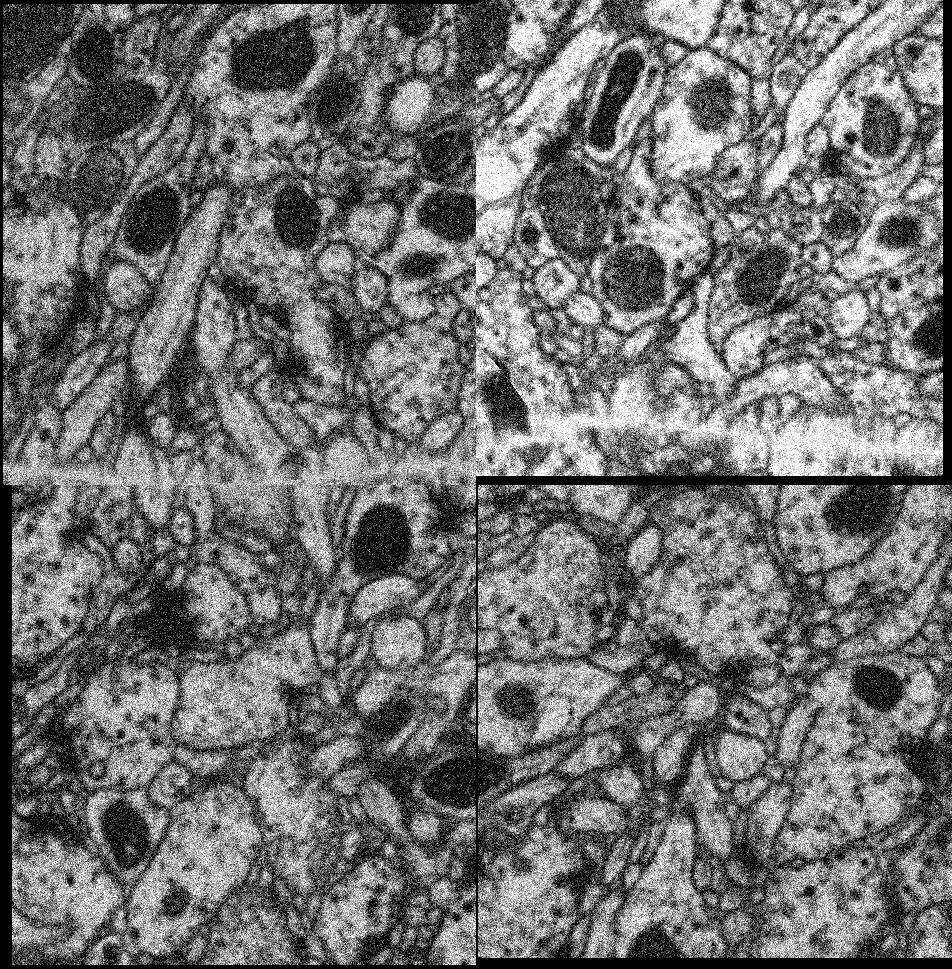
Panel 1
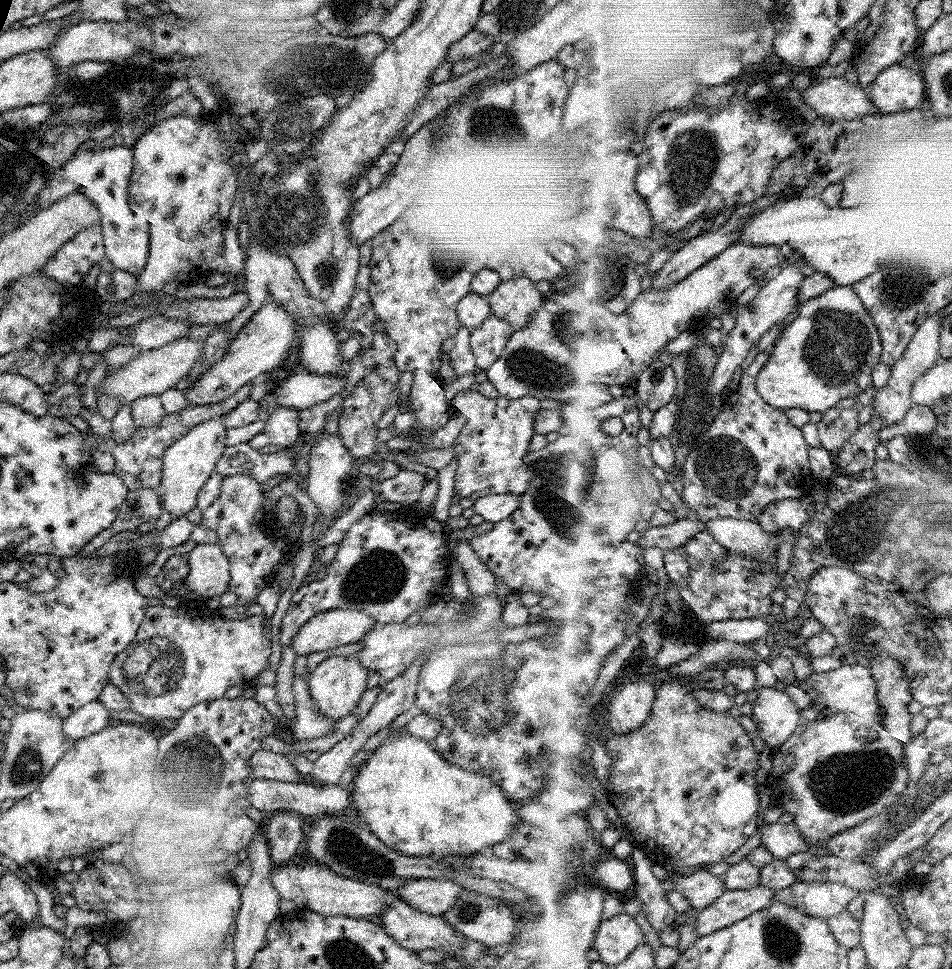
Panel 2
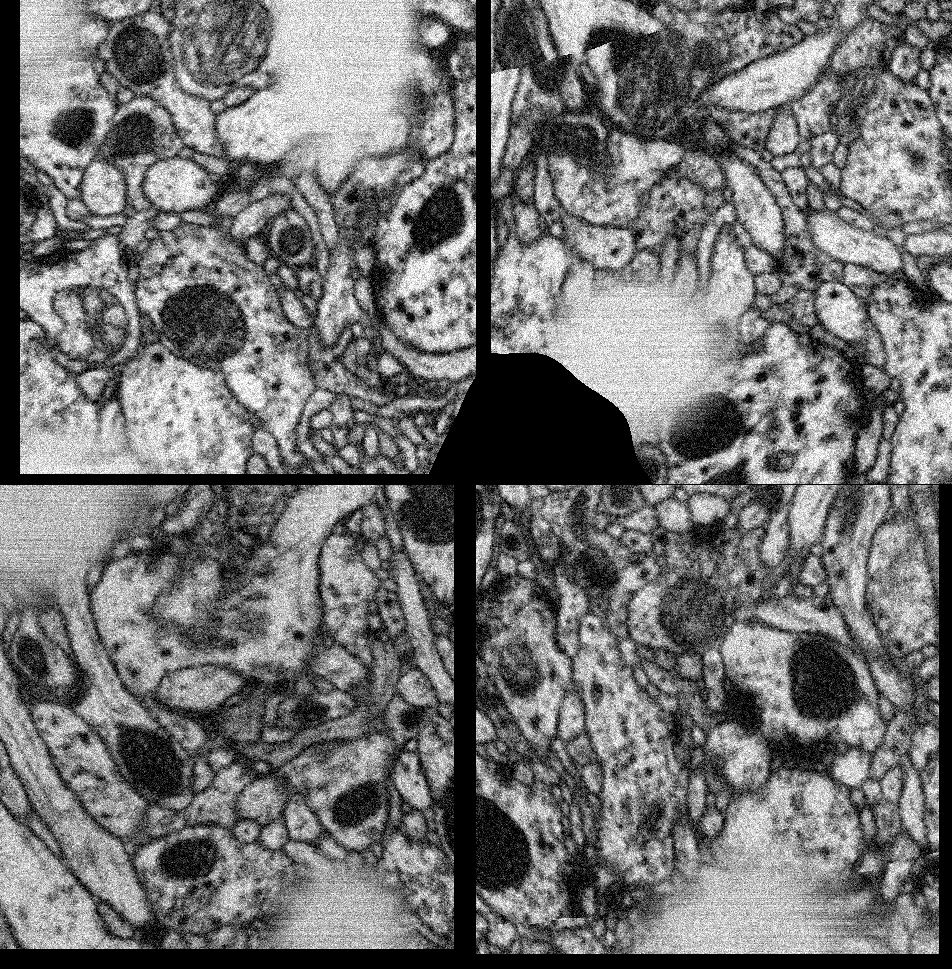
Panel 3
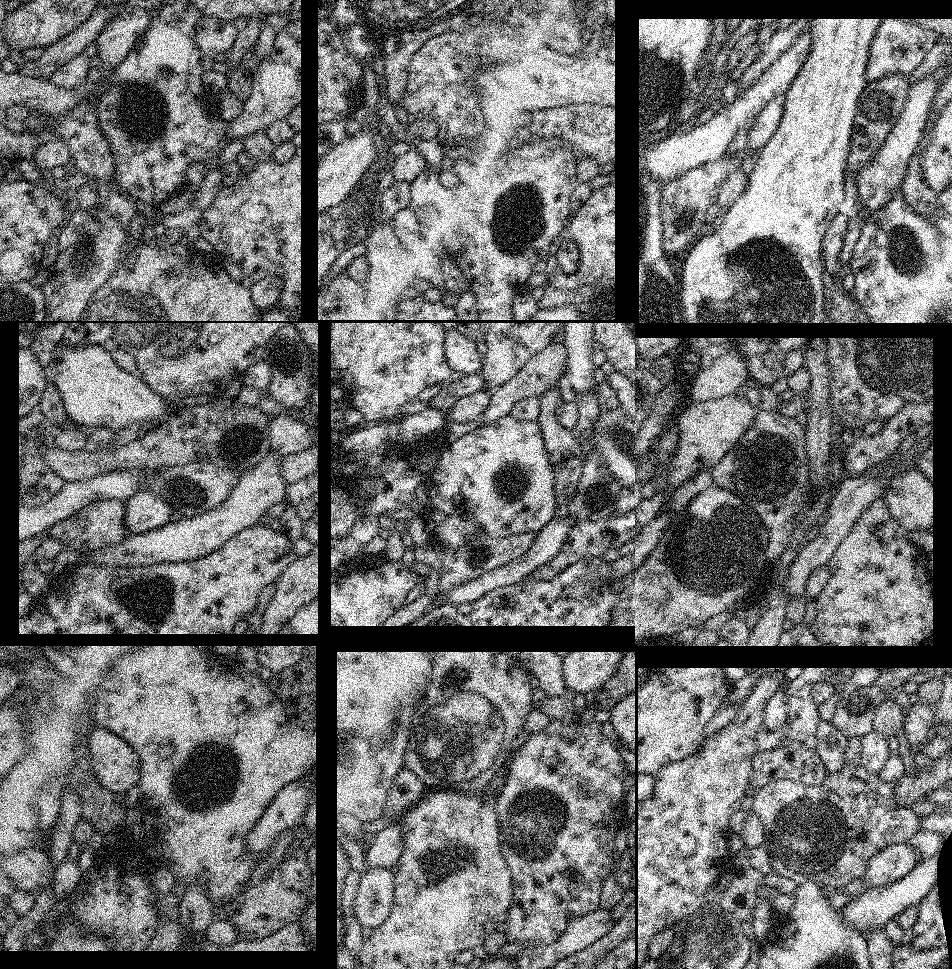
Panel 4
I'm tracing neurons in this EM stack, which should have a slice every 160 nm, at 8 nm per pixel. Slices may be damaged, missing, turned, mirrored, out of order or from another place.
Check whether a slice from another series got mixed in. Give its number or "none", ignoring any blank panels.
none

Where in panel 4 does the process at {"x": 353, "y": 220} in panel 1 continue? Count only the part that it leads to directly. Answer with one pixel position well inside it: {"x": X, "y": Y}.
{"x": 34, "y": 872}

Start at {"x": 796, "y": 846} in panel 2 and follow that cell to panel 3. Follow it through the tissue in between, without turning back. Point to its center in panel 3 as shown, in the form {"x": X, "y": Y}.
{"x": 852, "y": 770}

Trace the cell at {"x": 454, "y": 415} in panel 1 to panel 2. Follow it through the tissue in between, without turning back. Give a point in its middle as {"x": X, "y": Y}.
{"x": 496, "y": 507}

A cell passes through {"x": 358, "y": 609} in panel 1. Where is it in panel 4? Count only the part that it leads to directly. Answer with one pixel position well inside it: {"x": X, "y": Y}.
{"x": 588, "y": 667}

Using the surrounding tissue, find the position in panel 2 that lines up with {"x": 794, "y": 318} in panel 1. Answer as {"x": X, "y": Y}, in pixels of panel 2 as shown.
{"x": 884, "y": 580}

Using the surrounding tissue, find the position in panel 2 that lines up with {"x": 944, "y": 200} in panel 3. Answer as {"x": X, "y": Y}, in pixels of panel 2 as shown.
{"x": 257, "y": 560}

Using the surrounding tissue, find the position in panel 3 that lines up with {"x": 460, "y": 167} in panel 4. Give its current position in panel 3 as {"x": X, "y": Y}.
{"x": 823, "y": 153}

